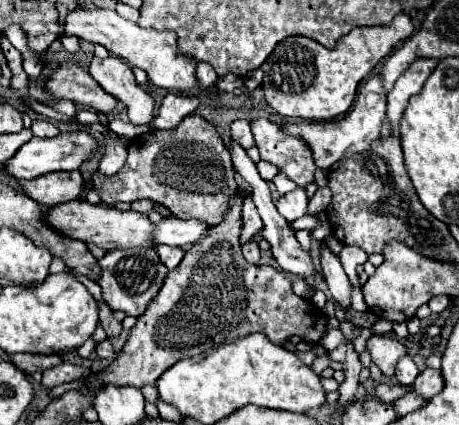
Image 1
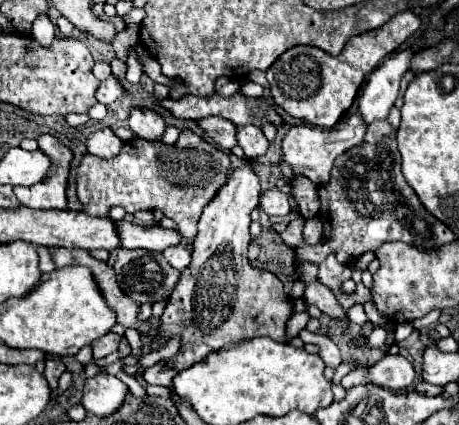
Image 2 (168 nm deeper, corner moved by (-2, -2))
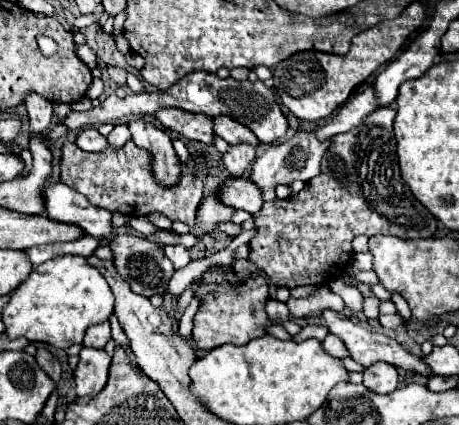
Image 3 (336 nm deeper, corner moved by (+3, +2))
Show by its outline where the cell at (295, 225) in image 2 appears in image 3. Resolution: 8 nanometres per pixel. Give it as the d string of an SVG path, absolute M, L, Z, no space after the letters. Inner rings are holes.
M299 130L293 138L289 138L285 142L279 142L275 146L267 148L263 154L259 154L253 162L249 178L253 182L257 182L257 186L261 186L261 190L265 190L265 201L276 201L275 186L277 184L291 184L293 180L309 182L311 178L321 174L321 158L329 150L331 142L333 142L333 138L319 140L315 136L315 132Z

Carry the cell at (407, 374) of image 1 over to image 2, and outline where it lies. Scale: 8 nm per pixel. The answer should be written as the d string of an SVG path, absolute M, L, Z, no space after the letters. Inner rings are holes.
M400 354L384 356L380 362L368 368L358 368L342 378L344 388L360 384L376 384L388 390L406 390L412 386L412 382L414 382L414 368Z

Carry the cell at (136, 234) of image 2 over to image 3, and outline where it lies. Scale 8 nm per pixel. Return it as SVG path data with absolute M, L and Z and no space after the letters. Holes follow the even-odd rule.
M65 184L45 188L47 216L57 222L77 224L95 238L111 238L115 228L111 224L111 212L91 206L85 196Z

